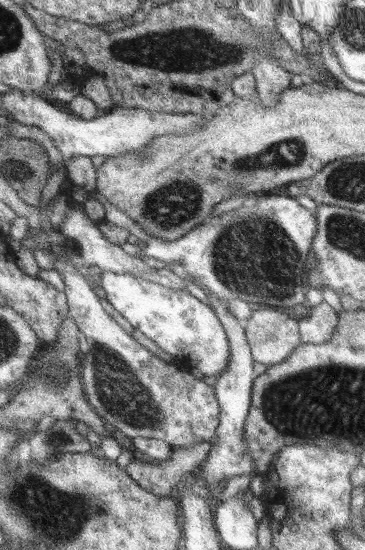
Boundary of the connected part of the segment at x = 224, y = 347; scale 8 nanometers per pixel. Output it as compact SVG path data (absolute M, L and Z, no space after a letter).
M102 271L100 288L106 294L106 300L128 320L134 329L140 330L144 336L152 339L168 354L180 359L184 367L198 368L206 376L220 375L230 363L230 343L226 332L218 320L214 309L194 297L186 289L168 289L156 281L146 279L145 276L136 276L134 273L115 273Z

